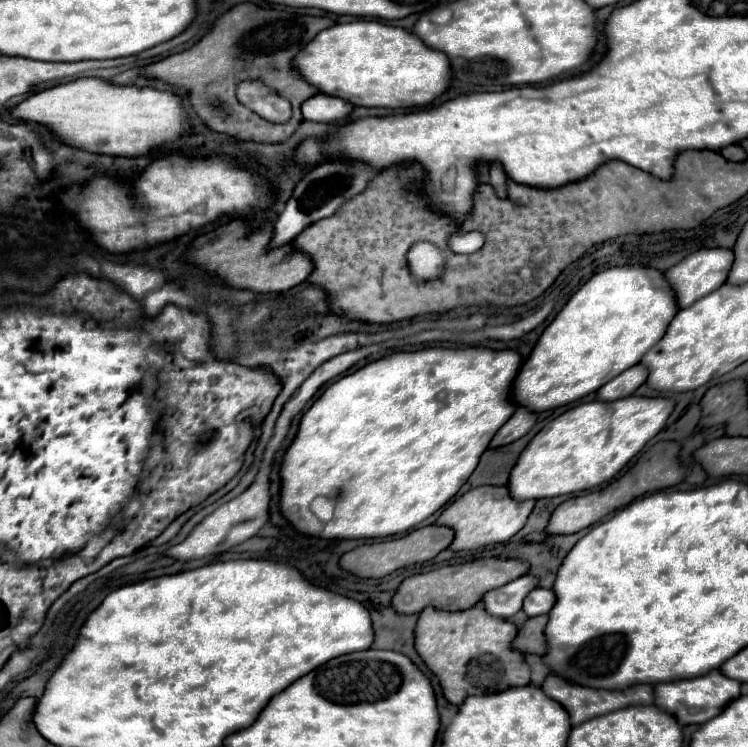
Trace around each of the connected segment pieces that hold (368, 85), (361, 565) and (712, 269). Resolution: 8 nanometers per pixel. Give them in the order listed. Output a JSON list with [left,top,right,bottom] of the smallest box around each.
[[296,20,452,108],[340,526,454,578],[666,248,732,308]]

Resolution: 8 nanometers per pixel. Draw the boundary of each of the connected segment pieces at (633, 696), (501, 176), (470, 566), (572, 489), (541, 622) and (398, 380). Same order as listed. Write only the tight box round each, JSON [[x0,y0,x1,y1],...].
[[542,672,654,726],[488,162,506,198],[392,558,528,614],[510,396,672,500],[516,616,548,654],[280,346,522,538]]

